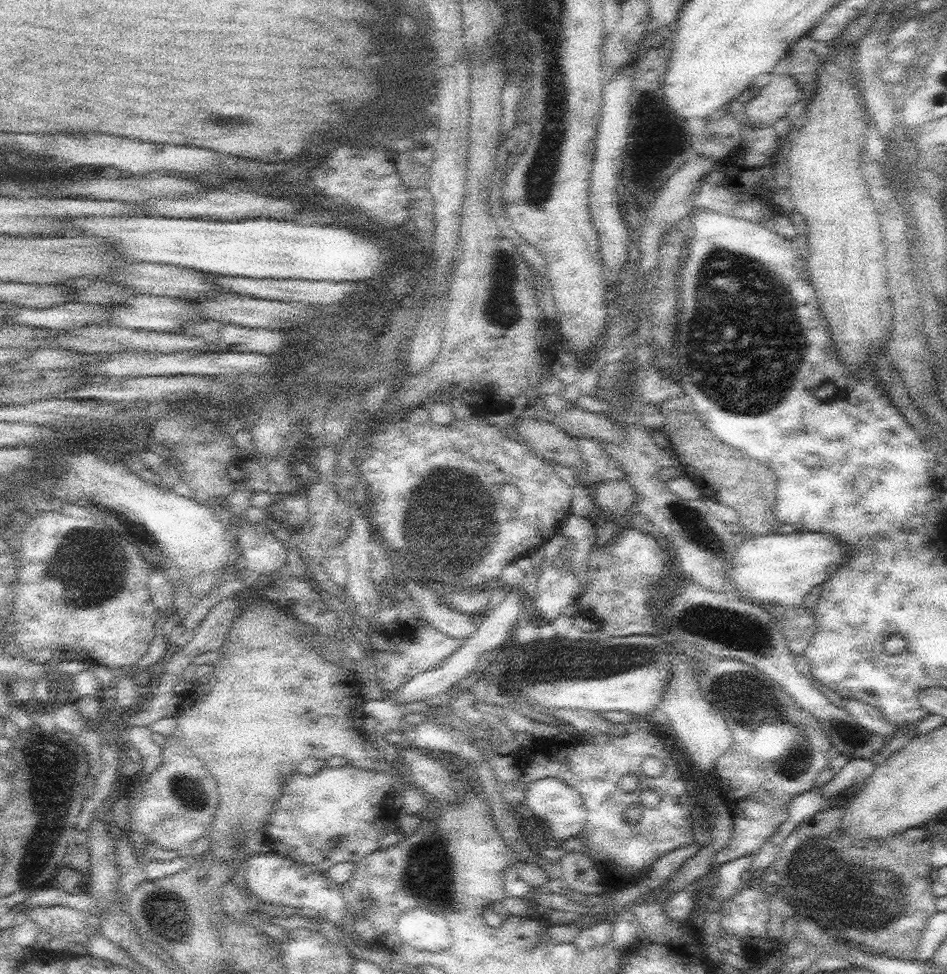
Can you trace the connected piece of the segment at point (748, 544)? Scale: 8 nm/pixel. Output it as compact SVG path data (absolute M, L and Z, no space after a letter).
M793 532L793 534L767 534L757 538L745 538L737 546L731 568L733 592L751 602L767 604L775 602L783 608L803 604L803 598L813 586L825 584L849 556L849 546L827 532Z

